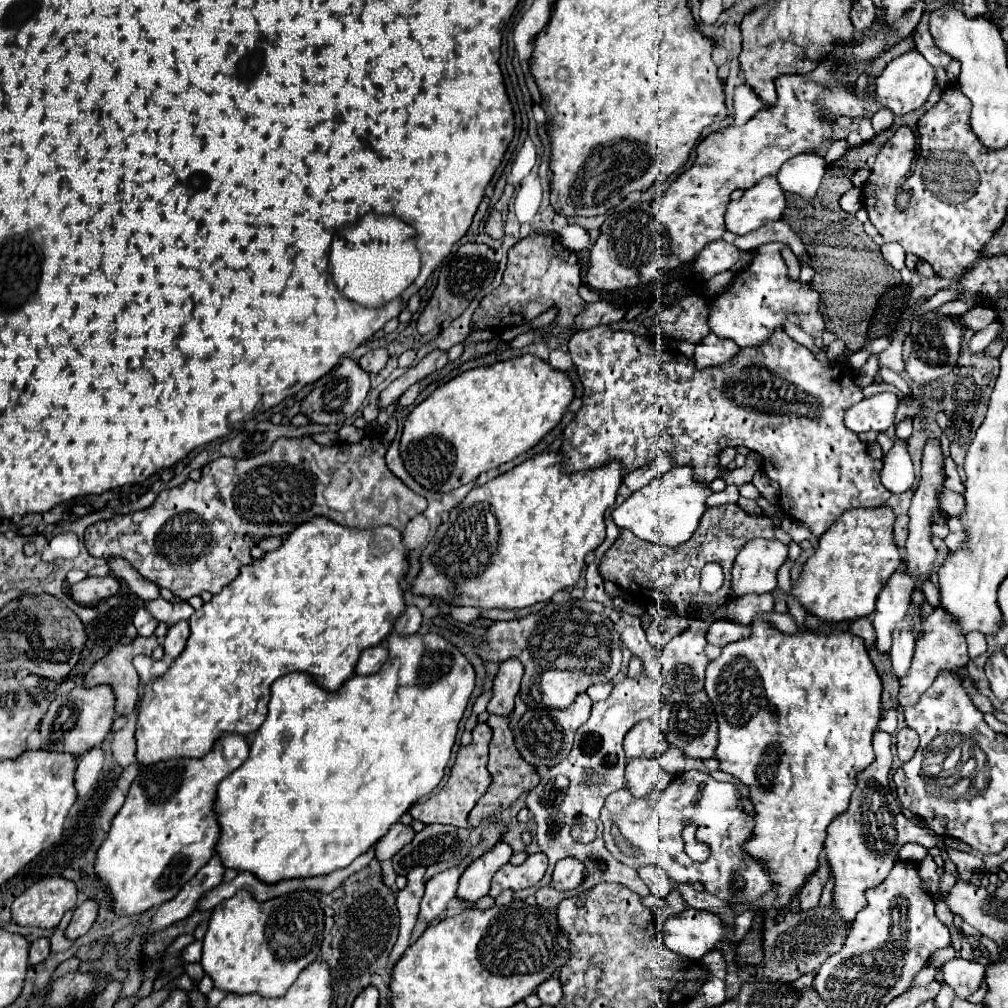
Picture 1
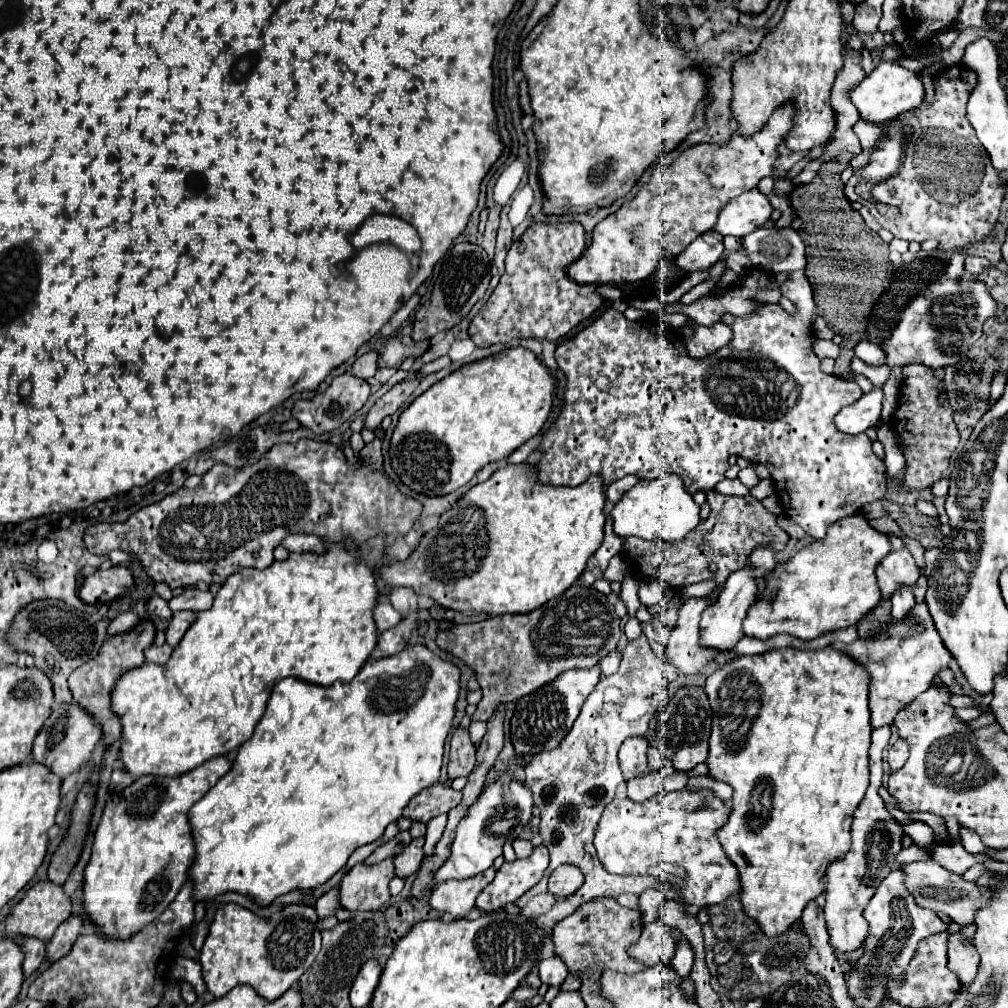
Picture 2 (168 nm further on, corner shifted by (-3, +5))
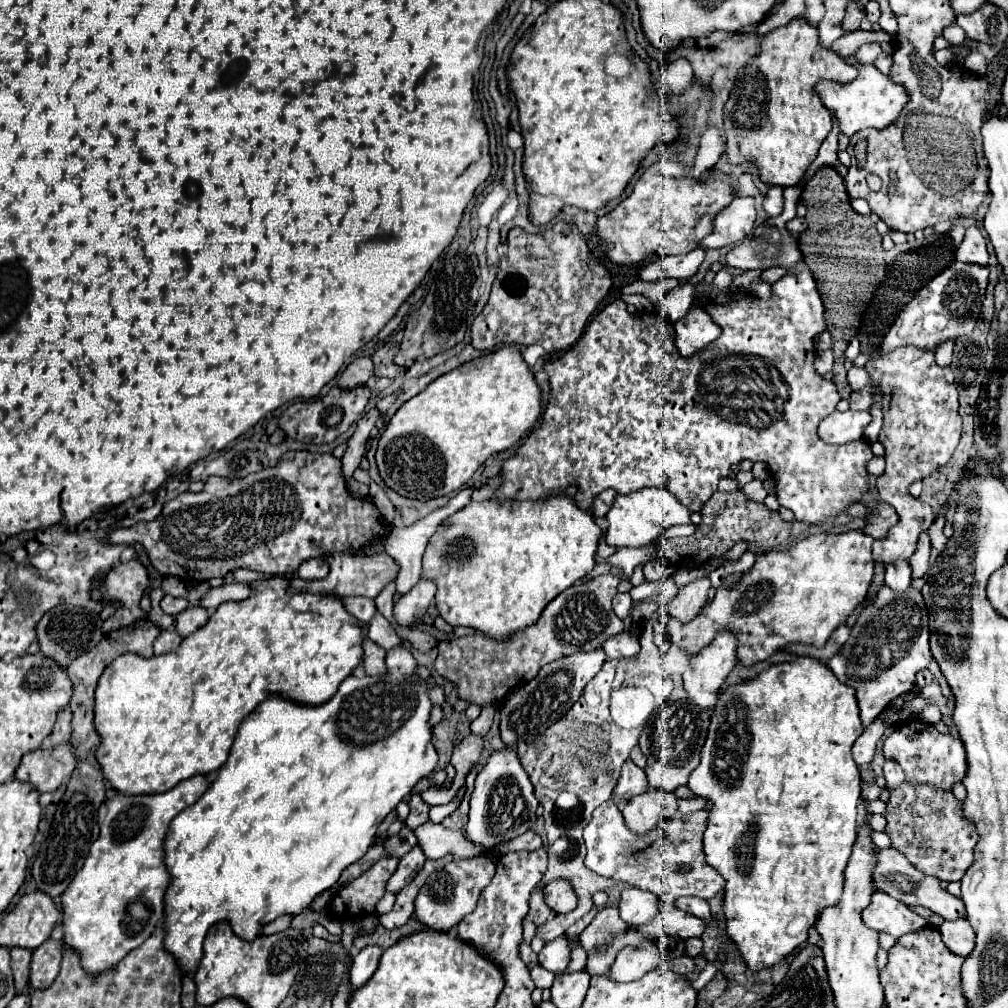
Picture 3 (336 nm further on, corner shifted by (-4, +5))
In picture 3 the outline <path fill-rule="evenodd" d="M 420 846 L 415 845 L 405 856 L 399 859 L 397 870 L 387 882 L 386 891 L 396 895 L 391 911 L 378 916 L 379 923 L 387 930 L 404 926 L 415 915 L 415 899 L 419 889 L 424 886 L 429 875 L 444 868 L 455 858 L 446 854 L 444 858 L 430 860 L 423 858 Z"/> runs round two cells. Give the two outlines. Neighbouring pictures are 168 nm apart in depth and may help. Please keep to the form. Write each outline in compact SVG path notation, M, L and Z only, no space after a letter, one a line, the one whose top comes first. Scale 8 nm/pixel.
M415 845L410 852L402 856L399 859L397 870L395 870L393 876L387 882L386 891L397 895L400 890L403 890L403 887L407 886L415 878L419 870L423 868L423 855L424 853L420 846Z
M446 854L446 857L438 858L438 860L423 858L423 868L419 870L415 878L407 886L403 887L403 890L397 893L391 911L378 916L379 923L387 930L394 930L404 926L415 915L415 899L418 896L419 889L428 880L429 875L440 868L444 868L454 859L451 854Z

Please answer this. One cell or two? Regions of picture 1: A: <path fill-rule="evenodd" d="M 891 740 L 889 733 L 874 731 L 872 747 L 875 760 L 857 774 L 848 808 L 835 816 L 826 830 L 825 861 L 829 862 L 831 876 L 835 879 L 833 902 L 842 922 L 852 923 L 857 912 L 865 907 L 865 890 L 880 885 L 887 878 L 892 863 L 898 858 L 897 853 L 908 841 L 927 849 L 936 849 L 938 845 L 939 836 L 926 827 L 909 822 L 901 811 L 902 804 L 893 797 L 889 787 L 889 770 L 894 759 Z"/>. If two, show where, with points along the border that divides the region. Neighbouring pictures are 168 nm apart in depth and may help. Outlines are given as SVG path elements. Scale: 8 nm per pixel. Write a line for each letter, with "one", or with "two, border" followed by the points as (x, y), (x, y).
A: one

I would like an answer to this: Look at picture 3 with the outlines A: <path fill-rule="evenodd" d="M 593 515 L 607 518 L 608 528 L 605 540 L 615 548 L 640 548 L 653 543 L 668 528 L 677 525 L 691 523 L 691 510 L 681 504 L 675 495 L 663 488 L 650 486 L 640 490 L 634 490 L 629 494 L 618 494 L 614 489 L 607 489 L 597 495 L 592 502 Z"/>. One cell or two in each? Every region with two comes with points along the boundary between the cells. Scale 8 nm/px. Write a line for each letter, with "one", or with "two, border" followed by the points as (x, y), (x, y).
A: two, border (618, 494), (612, 501), (605, 516)

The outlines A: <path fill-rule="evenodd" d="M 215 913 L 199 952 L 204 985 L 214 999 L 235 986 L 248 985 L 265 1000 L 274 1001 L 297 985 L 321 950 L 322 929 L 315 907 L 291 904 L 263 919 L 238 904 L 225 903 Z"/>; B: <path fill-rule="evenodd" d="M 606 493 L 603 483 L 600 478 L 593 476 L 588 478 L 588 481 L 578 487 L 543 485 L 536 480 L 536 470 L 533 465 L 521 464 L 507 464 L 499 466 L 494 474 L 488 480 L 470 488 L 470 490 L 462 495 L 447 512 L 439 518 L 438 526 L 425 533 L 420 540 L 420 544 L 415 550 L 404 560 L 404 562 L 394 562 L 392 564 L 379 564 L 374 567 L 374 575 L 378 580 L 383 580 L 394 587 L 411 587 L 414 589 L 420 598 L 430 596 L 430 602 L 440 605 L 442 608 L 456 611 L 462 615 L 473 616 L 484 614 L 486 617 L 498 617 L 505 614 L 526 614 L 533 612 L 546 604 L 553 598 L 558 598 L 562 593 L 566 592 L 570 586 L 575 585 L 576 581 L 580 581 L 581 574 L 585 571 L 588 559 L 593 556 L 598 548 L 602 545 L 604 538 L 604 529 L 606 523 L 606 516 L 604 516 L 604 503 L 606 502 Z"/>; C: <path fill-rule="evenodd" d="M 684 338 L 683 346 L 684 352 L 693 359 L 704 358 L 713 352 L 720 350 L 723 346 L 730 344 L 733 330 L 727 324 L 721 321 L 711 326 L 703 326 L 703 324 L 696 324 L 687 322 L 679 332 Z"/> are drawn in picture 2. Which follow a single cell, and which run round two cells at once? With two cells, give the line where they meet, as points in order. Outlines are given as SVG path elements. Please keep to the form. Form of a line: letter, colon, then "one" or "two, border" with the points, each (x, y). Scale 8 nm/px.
A: one
B: one
C: one

